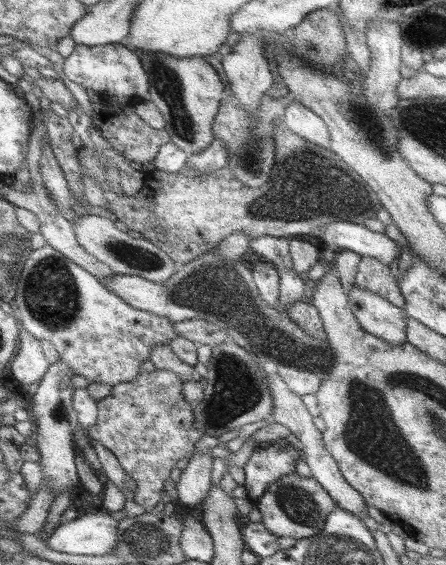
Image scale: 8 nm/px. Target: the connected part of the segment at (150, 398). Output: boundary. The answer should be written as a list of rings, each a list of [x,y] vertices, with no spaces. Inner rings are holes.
[[[156,369],[156,371],[140,371],[138,377],[132,381],[122,381],[118,385],[112,385],[110,395],[98,401],[98,417],[92,427],[86,429],[86,435],[92,439],[92,443],[100,443],[124,469],[126,475],[130,475],[136,483],[134,489],[134,503],[140,505],[146,513],[154,513],[154,505],[160,501],[160,493],[164,491],[164,481],[168,481],[170,469],[176,467],[180,459],[190,459],[194,453],[194,445],[206,435],[202,429],[194,427],[194,413],[192,405],[182,395],[184,379],[168,369]]]

